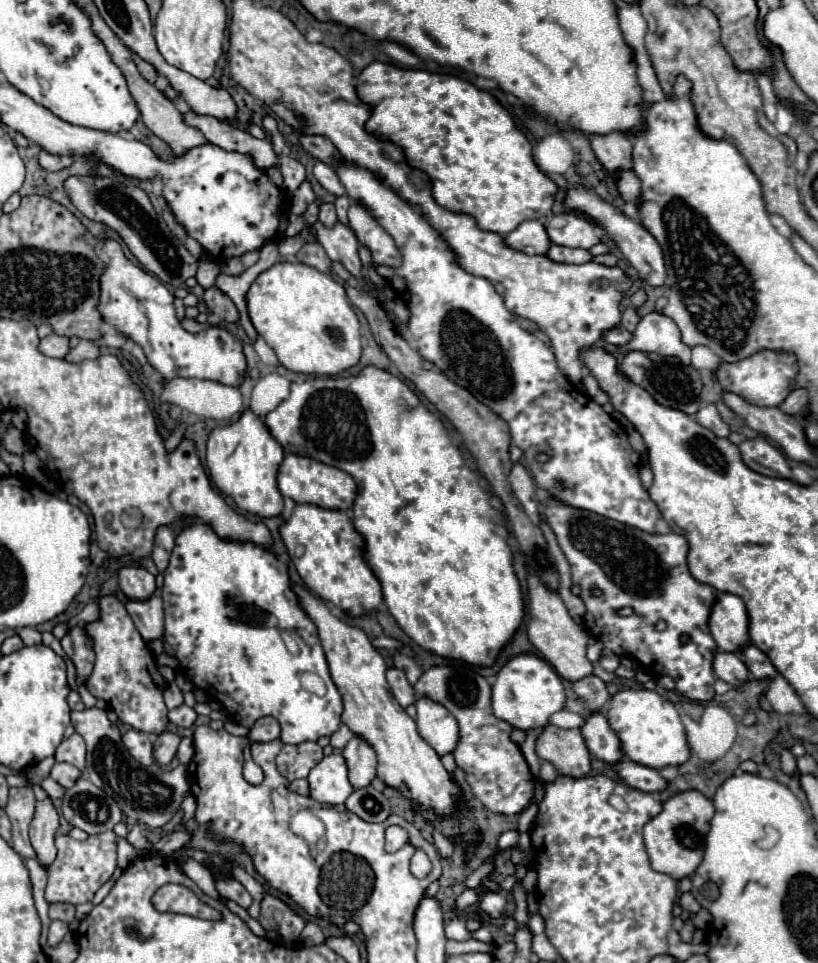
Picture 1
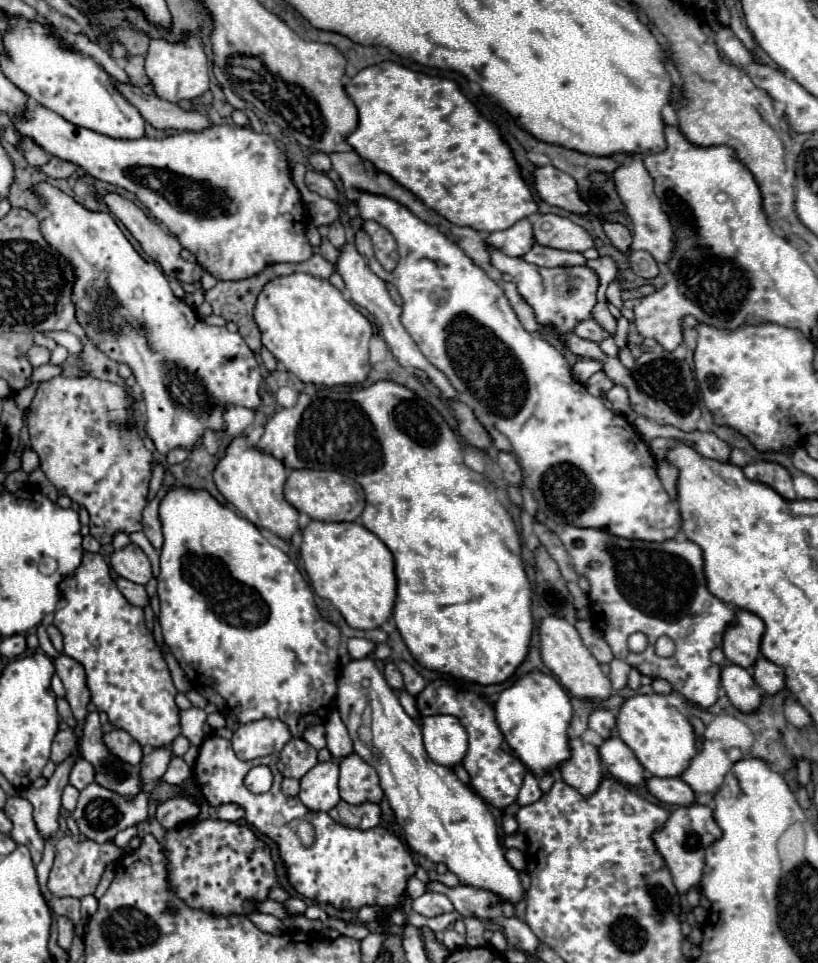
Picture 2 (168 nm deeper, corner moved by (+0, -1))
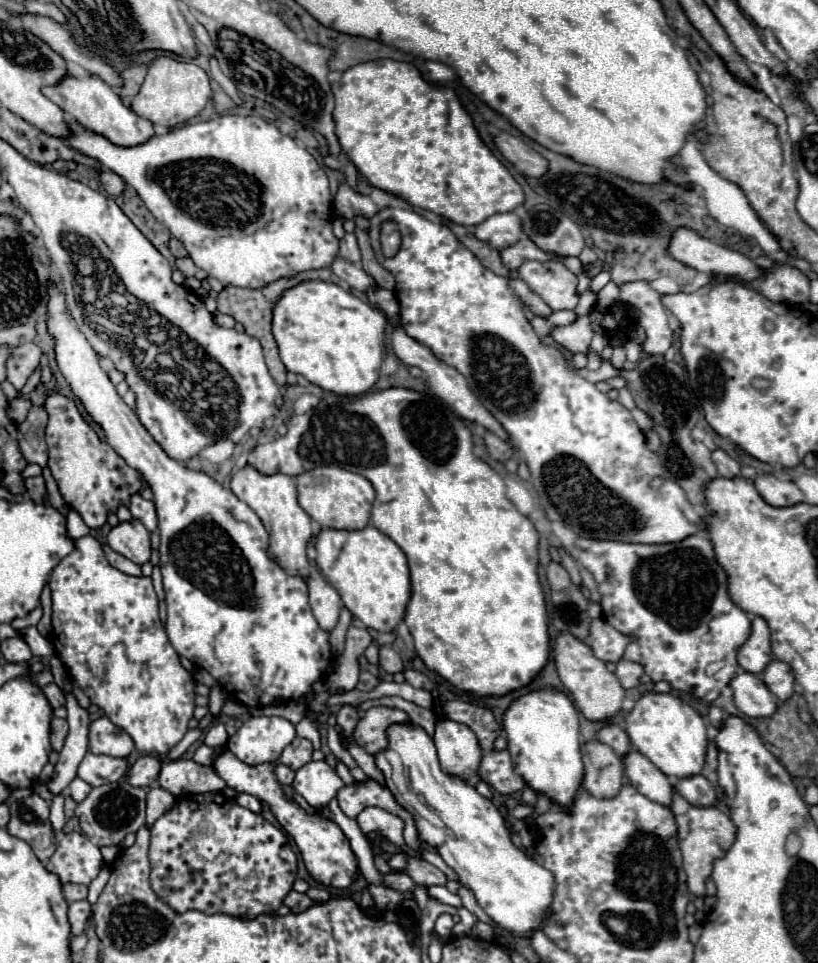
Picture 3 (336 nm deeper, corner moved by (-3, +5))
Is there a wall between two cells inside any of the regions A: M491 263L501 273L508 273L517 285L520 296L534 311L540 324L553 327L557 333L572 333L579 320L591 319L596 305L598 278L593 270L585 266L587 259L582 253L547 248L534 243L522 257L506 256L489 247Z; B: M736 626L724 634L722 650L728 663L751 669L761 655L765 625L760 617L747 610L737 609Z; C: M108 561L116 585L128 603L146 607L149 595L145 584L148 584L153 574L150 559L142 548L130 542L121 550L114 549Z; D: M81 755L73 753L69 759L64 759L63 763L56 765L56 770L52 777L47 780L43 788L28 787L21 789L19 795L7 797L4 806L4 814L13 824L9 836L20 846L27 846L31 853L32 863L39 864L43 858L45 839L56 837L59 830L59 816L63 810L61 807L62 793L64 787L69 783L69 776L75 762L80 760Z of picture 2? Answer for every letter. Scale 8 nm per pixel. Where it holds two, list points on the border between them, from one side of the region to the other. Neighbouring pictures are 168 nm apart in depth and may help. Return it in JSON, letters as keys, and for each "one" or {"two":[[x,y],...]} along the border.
{"A":{"two":[[520,257],[529,263],[544,267],[584,266]]},"B":"one","C":{"two":[[115,575],[121,575],[133,582],[144,585]]},"D":{"two":[[19,795],[25,797],[32,806],[33,821],[39,834],[44,839]]}}

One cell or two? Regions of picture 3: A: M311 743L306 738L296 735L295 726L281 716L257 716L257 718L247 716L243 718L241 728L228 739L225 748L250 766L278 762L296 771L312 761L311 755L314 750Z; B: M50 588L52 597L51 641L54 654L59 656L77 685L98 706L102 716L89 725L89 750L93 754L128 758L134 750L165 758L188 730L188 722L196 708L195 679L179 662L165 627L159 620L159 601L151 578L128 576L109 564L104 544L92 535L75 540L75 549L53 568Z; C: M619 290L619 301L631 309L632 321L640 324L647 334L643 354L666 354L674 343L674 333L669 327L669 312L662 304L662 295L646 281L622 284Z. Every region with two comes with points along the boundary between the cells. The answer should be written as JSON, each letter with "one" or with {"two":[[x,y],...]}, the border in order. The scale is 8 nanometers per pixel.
{"A":{"two":[[296,735],[282,750],[277,761]]},"B":{"two":[[103,714],[132,739],[136,749]]},"C":"one"}

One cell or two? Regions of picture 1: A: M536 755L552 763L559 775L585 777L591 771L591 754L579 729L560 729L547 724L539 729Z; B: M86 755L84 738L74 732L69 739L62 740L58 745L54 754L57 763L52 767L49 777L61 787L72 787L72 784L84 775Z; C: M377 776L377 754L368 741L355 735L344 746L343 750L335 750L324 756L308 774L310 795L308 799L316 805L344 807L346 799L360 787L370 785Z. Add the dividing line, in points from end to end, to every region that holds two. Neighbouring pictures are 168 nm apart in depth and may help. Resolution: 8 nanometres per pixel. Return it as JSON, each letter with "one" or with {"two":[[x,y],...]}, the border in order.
{"A":"one","B":{"two":[[57,762],[69,762],[83,773]]},"C":{"two":[[341,750],[341,755],[347,767],[347,777],[354,789]]}}

